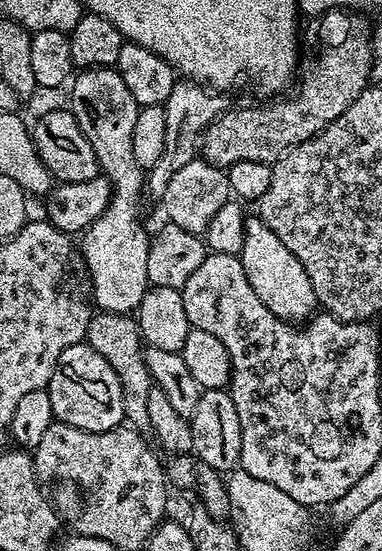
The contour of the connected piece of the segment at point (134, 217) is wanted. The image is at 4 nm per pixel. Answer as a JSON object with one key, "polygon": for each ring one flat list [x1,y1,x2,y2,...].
{"polygon":[[96,67,84,69,74,74,69,85,69,108,85,139,89,139,89,147,93,147,93,155,97,155,99,172,109,179,111,198,109,207,81,234,81,252,87,264,87,274,91,277,93,301,102,312,134,314,138,310,141,299,149,288,147,272,149,271,149,247,151,237,149,229,143,226,143,217,139,212,145,202,145,170,133,159,133,126,137,124,137,115,141,106,129,95,129,87,121,79,114,67]]}

